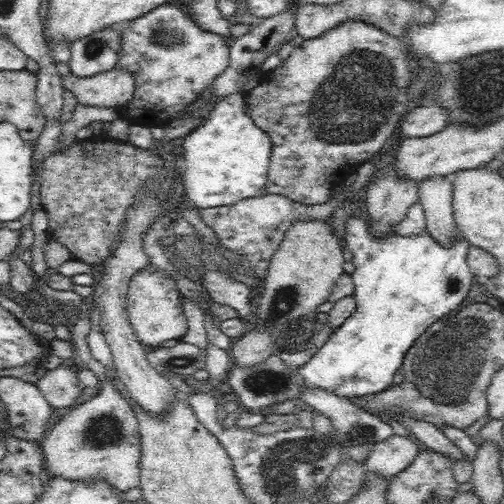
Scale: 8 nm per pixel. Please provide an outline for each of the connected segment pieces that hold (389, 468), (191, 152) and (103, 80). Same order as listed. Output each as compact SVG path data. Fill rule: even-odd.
M394 434L382 442L372 444L368 458L362 460L362 466L365 472L391 479L410 466L418 453L418 444L414 438Z
M243 92L218 100L210 117L183 142L186 169L183 177L184 193L199 209L231 205L263 193L272 141L266 132L255 126L246 115Z
M118 67L91 77L78 77L70 72L63 77L62 85L66 88L67 94L74 94L78 105L99 108L126 105L135 92L134 75Z

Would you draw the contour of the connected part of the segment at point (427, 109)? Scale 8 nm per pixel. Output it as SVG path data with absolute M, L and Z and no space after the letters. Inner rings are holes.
M412 105L403 118L402 133L410 138L432 136L449 124L449 113L440 105Z

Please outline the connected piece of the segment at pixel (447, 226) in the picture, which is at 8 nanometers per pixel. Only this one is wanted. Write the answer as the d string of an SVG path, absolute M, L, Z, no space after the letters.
M436 175L419 184L419 200L425 212L426 231L444 247L449 247L457 234L453 213L453 177Z

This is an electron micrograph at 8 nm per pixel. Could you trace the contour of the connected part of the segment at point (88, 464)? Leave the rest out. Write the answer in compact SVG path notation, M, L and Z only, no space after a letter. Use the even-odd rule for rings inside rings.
M56 290L56 292L58 292L58 300L72 307L74 321L71 333L76 359L82 367L90 369L99 378L101 390L96 396L72 406L67 414L50 426L41 441L45 476L88 484L106 481L114 492L125 493L140 484L141 434L137 414L127 395L112 385L108 369L89 351L86 338L91 324L89 316L79 308L82 296L73 290Z

